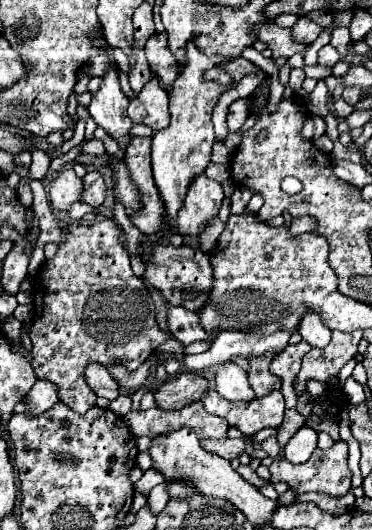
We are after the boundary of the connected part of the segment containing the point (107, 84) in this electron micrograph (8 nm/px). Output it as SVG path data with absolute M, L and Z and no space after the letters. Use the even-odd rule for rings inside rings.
M101 26L93 28L93 32L89 32L89 38L93 40L93 44L97 44L97 48L105 50L107 60L109 60L109 70L103 74L103 82L101 82L99 90L93 94L87 110L89 110L91 118L101 128L105 128L107 134L111 134L121 144L121 148L125 148L131 140L127 136L127 132L131 130L133 122L129 120L129 116L125 116L125 108L127 108L129 100L125 98L125 94L121 92L121 86L119 86L117 62L113 58L113 50L101 38Z

